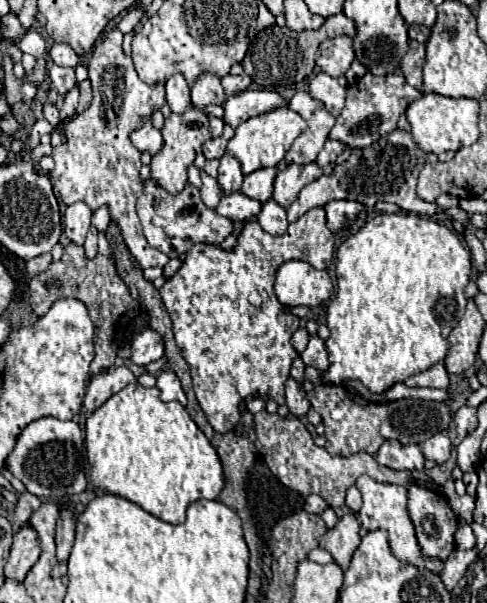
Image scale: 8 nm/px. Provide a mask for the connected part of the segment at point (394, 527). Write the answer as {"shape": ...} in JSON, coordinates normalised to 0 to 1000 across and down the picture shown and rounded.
{"shape":[[[739,788],[735,798],[731,798],[731,808],[739,814],[743,831],[747,837],[733,851],[731,857],[747,877],[756,881],[768,881],[768,877],[793,877],[797,881],[797,897],[801,897],[801,910],[805,917],[821,927],[821,930],[834,930],[850,940],[862,940],[862,944],[879,944],[887,950],[899,950],[908,947],[912,940],[912,930],[891,930],[891,924],[875,924],[875,940],[871,940],[871,927],[867,927],[867,910],[858,904],[858,894],[854,894],[854,884],[850,884],[850,871],[842,864],[842,854],[834,847],[834,808],[825,804],[801,804],[801,801],[776,801],[768,798],[764,791],[752,791],[752,788]]]}

